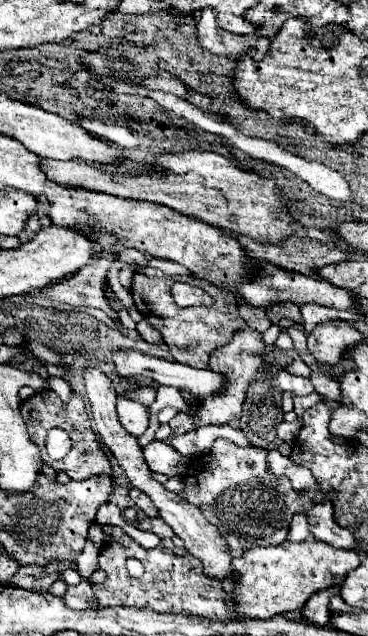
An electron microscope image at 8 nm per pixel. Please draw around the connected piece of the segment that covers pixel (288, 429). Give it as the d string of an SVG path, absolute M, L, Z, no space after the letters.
M300 420L296 422L282 422L278 426L278 432L276 432L276 438L282 440L282 442L292 442L300 432Z

